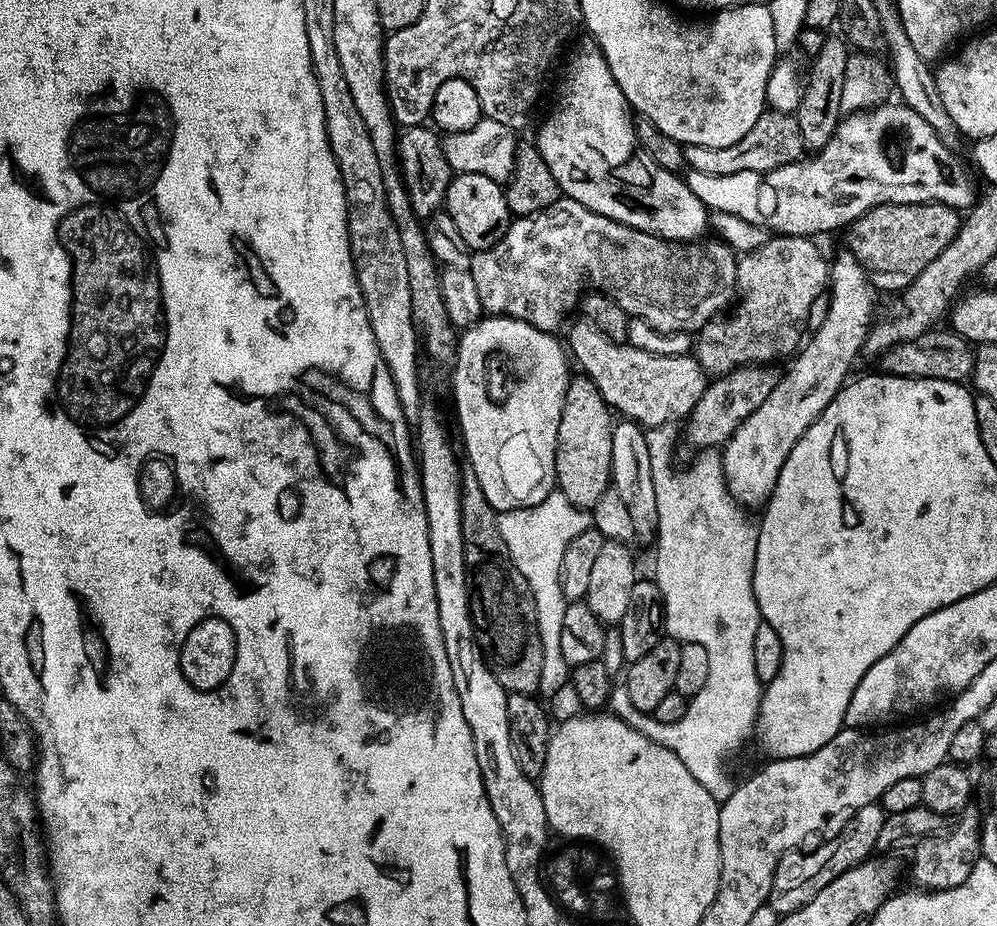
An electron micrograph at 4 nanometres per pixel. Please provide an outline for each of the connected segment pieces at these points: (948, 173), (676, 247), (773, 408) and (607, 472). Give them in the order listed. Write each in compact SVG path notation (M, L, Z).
M885 102L875 108L841 119L826 146L809 155L769 172L738 170L738 174L702 174L689 171L686 179L694 198L702 201L713 213L737 216L782 236L819 237L819 232L832 232L851 225L863 212L879 204L945 204L967 210L974 203L972 188L964 177L964 168L953 149L939 140L924 118L901 102Z
M561 198L554 201L550 206L546 206L546 210L535 212L529 216L515 217L515 219L509 223L506 234L497 244L473 255L470 271L478 289L478 298L482 298L482 306L484 307L485 313L494 316L518 318L522 322L530 322L530 326L534 326L543 332L556 334L559 333L558 330L560 327L560 331L565 327L566 321L573 315L571 312L574 311L575 308L577 311L578 305L581 303L582 295L580 296L580 291L583 290L584 283L588 283L590 287L597 288L597 290L600 291L597 293L603 294L607 299L611 300L612 303L622 306L622 310L626 310L626 314L629 318L645 320L654 330L658 330L659 332L687 332L689 334L696 334L699 333L704 325L721 315L738 296L738 289L736 287L737 253L733 251L725 241L723 244L720 240L708 239L709 238L704 238L699 242L663 240L661 236L655 236L649 232L643 232L637 228L631 228L625 224L614 222L614 218L606 218L602 214L598 214L594 210L582 206L582 202Z
M841 250L836 260L834 256L826 295L830 302L826 322L813 331L795 353L792 369L777 379L766 402L762 402L762 406L758 406L758 410L754 410L754 414L750 414L750 418L746 418L746 422L742 422L742 426L738 426L727 444L723 445L724 477L732 497L745 509L763 509L772 499L778 474L790 450L794 450L798 438L806 434L808 427L844 387L849 379L848 371L856 355L861 355L868 330L874 323L878 292L852 252Z
M580 374L569 383L556 439L556 488L574 506L590 510L610 490L613 409L587 376Z

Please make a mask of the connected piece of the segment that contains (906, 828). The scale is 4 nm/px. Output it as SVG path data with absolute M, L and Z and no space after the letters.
M923 806L914 810L902 810L902 814L888 816L884 821L881 831L881 845L888 848L901 848L904 852L912 855L912 880L913 885L924 890L939 890L941 888L953 888L962 883L970 874L970 870L981 859L980 836L976 831L980 828L980 812L975 806L969 806L956 813L955 816L943 816L937 812L930 811Z

